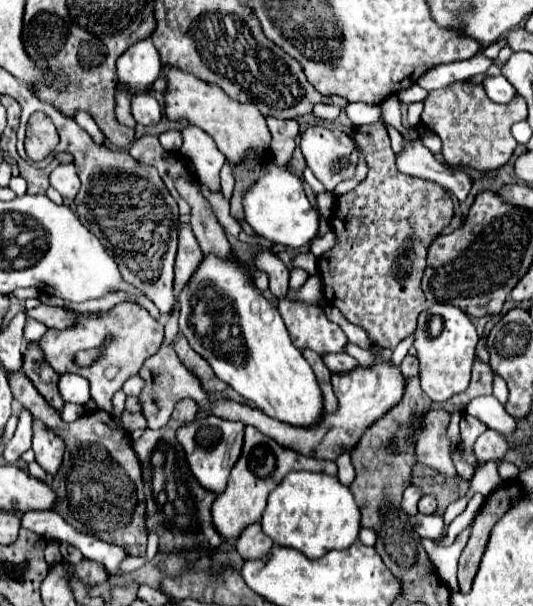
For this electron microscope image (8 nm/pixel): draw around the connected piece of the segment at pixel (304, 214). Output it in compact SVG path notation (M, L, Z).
M272 161L262 167L260 179L244 195L244 213L246 221L258 235L262 235L268 241L288 245L292 249L310 245L318 237L320 215L310 205L300 179Z

